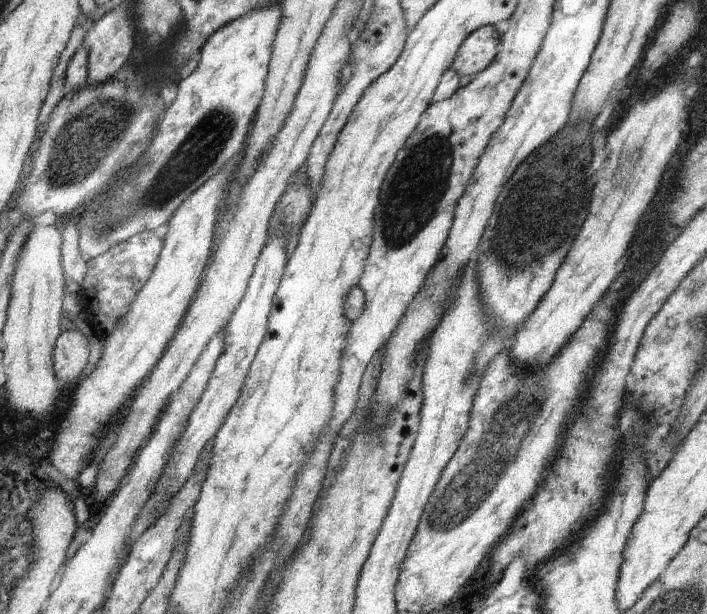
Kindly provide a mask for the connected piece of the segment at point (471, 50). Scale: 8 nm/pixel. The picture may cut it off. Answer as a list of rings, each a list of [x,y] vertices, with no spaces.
[[[483,26],[475,30],[463,42],[453,67],[461,76],[478,75],[498,58],[501,40],[501,34],[493,26]]]

